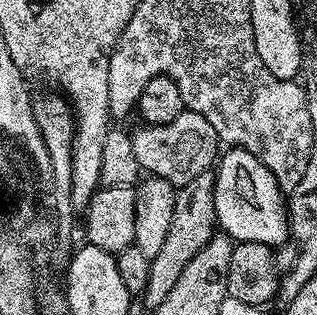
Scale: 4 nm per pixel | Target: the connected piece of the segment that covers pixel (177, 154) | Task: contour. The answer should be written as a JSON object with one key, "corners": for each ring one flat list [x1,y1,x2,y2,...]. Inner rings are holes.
{"corners":[[186,110,179,116,175,116,175,120,171,120,167,124,159,124,151,126,148,124,140,127,142,130,133,130,133,147,135,148,135,160,139,160,142,171,146,175,162,178,167,180,174,188,180,188,188,184,191,180,195,180,195,176,199,176,204,170,210,169,216,163,219,157,219,135,217,130,209,123,205,117,194,110]]}

